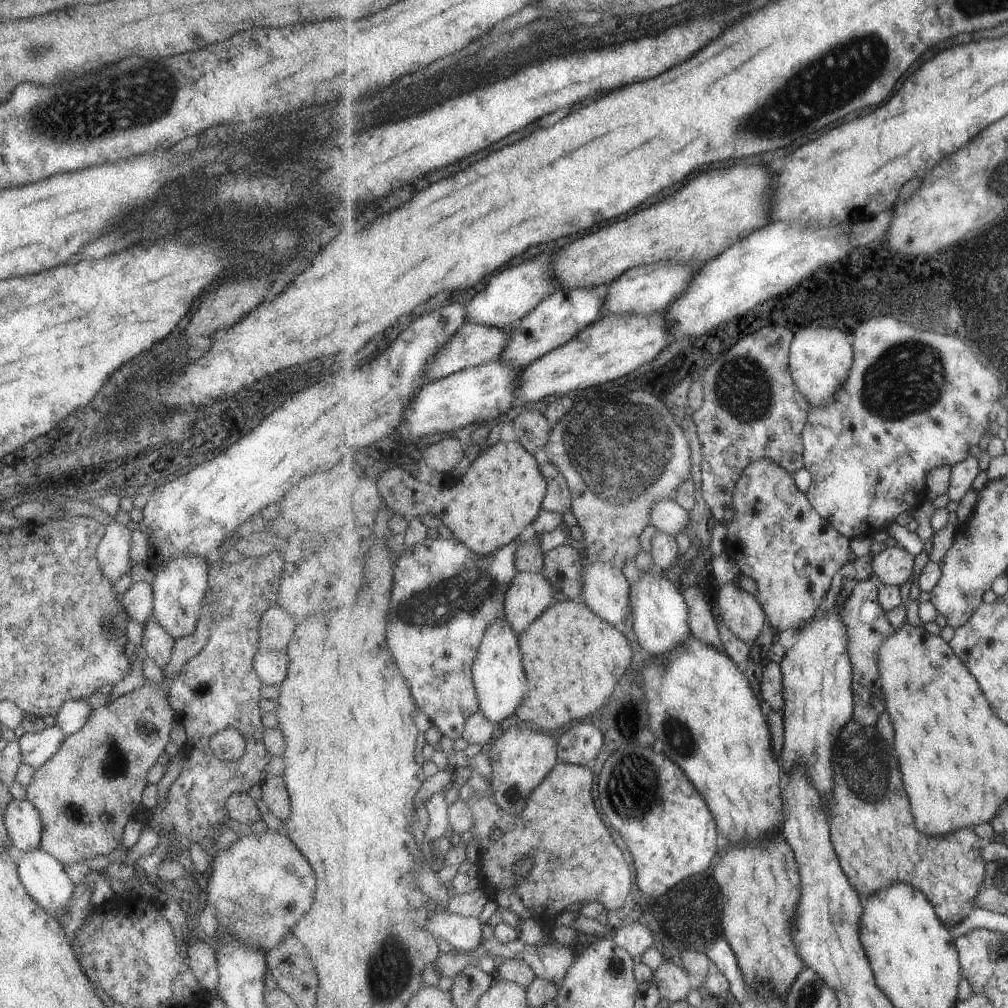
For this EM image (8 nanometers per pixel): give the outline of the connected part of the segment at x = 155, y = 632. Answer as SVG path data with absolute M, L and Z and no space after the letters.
M148 621L148 624L143 626L139 651L146 654L163 672L170 659L174 638L155 621Z

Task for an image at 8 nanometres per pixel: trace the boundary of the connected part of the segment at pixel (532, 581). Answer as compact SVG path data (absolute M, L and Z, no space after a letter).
M519 571L506 594L506 616L517 636L553 606L552 582L541 572Z

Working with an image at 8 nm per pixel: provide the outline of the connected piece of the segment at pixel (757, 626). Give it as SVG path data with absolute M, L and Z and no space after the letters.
M739 583L720 585L718 606L721 608L721 618L741 640L750 645L761 634L768 616L757 600L739 587Z

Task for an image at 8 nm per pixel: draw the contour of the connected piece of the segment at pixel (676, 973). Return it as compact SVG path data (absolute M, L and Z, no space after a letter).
M664 961L654 972L654 978L660 990L660 995L669 1003L687 1000L693 990L689 973L682 967Z

